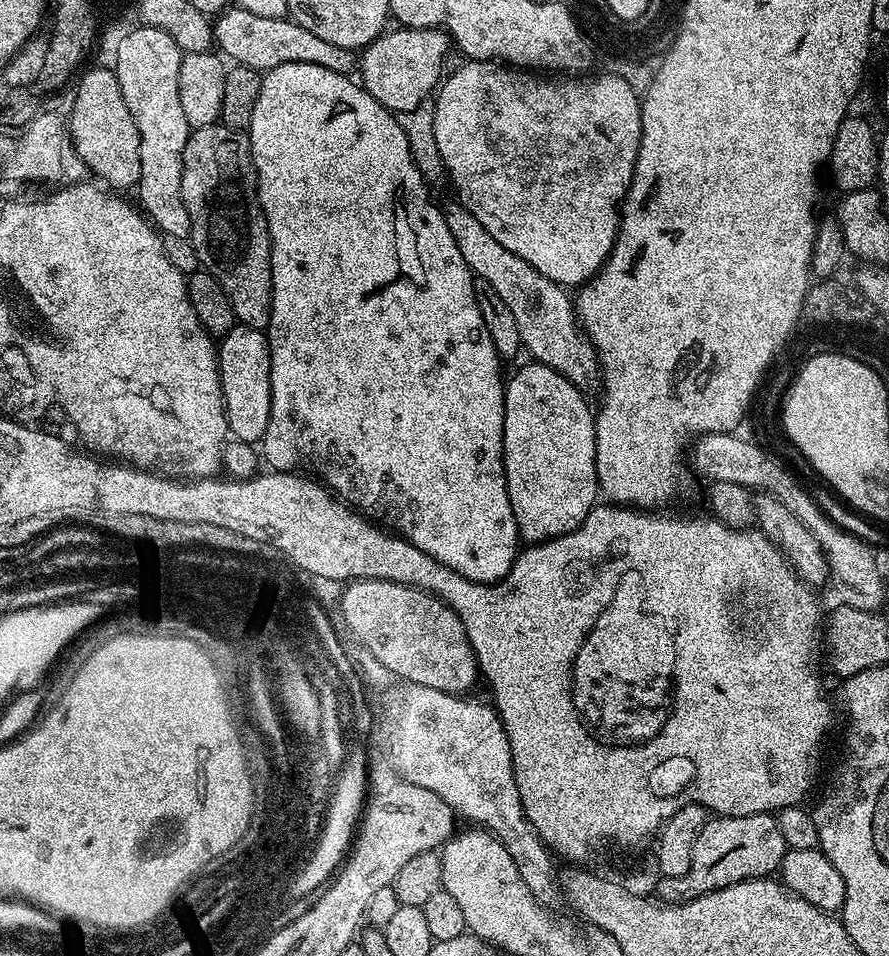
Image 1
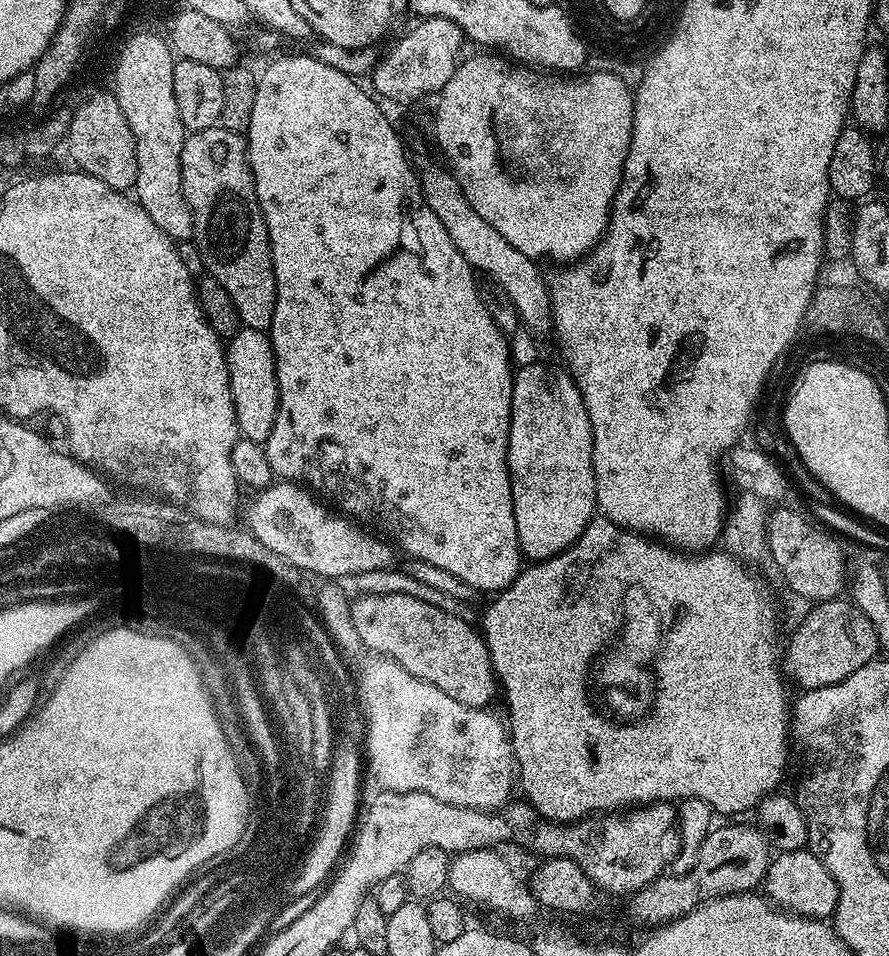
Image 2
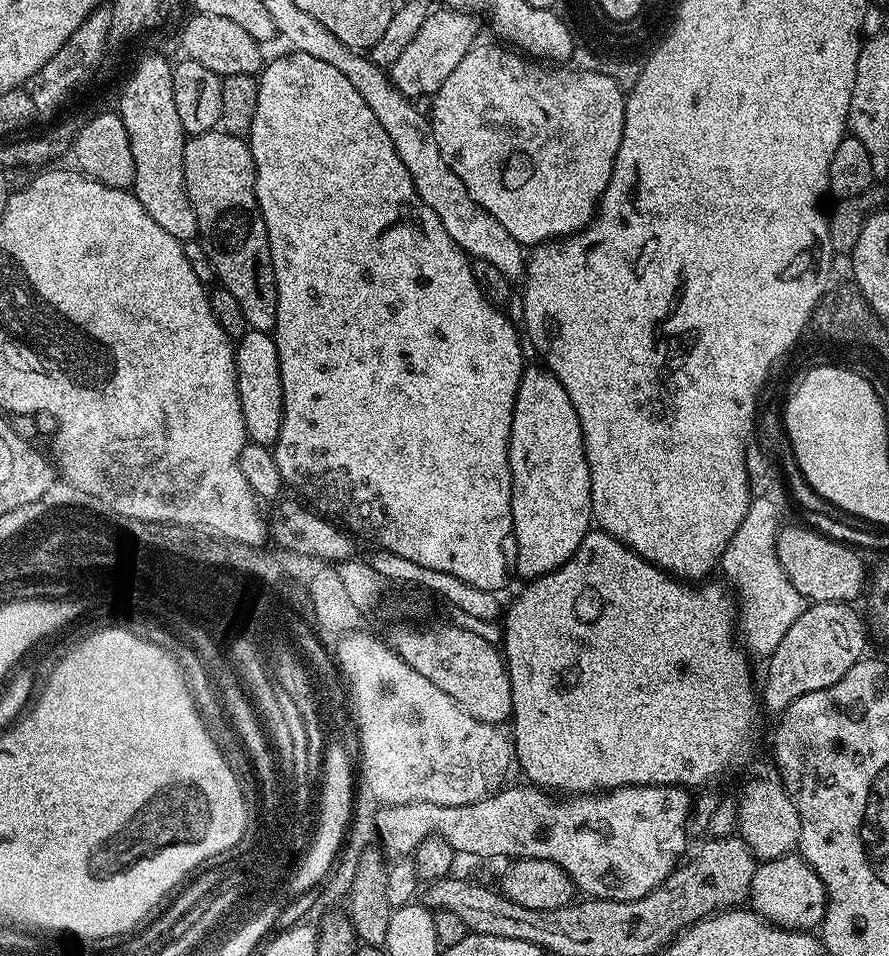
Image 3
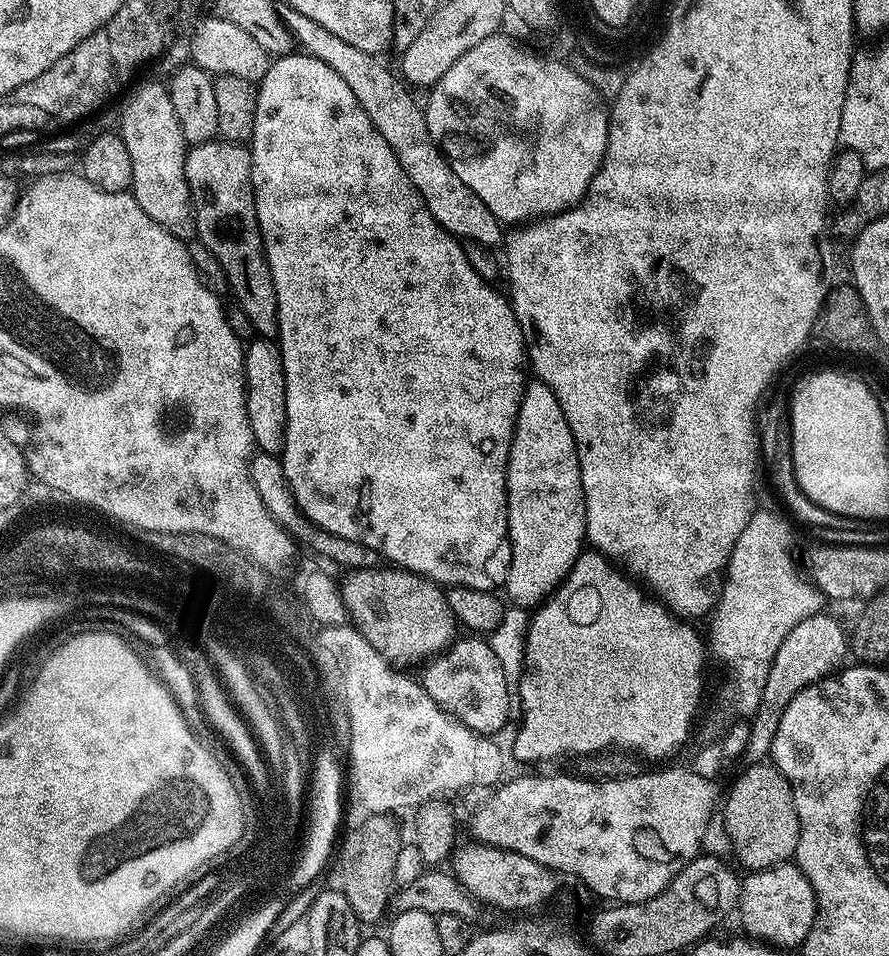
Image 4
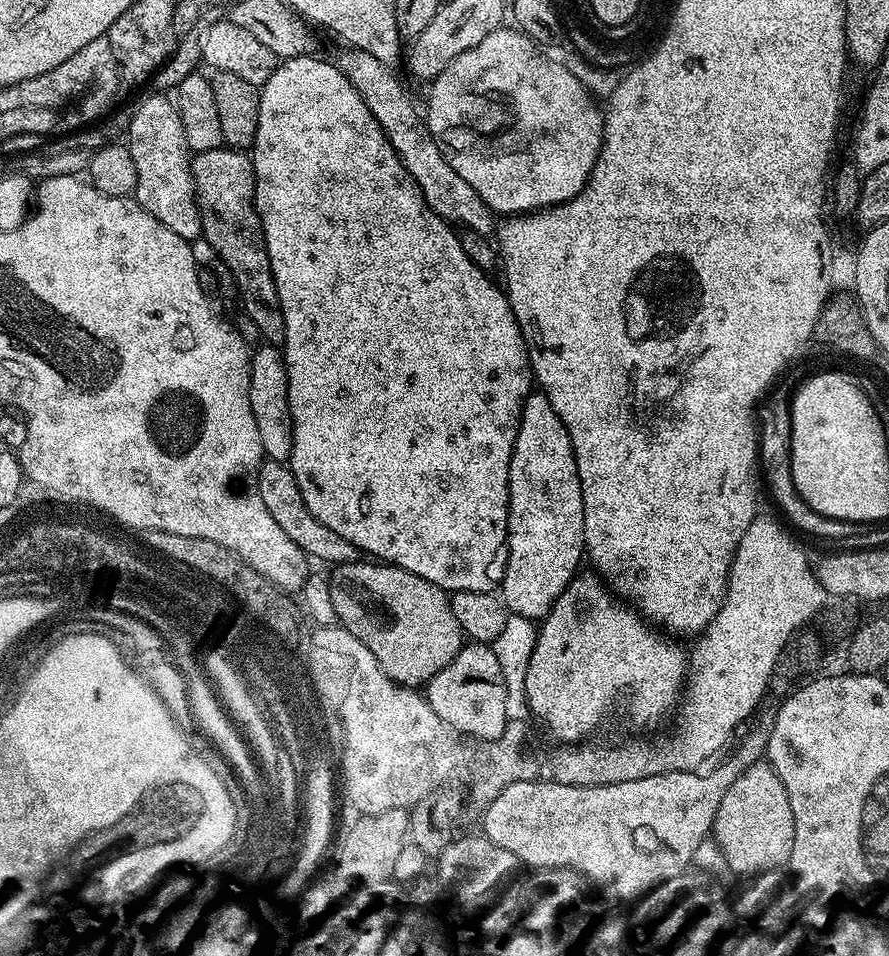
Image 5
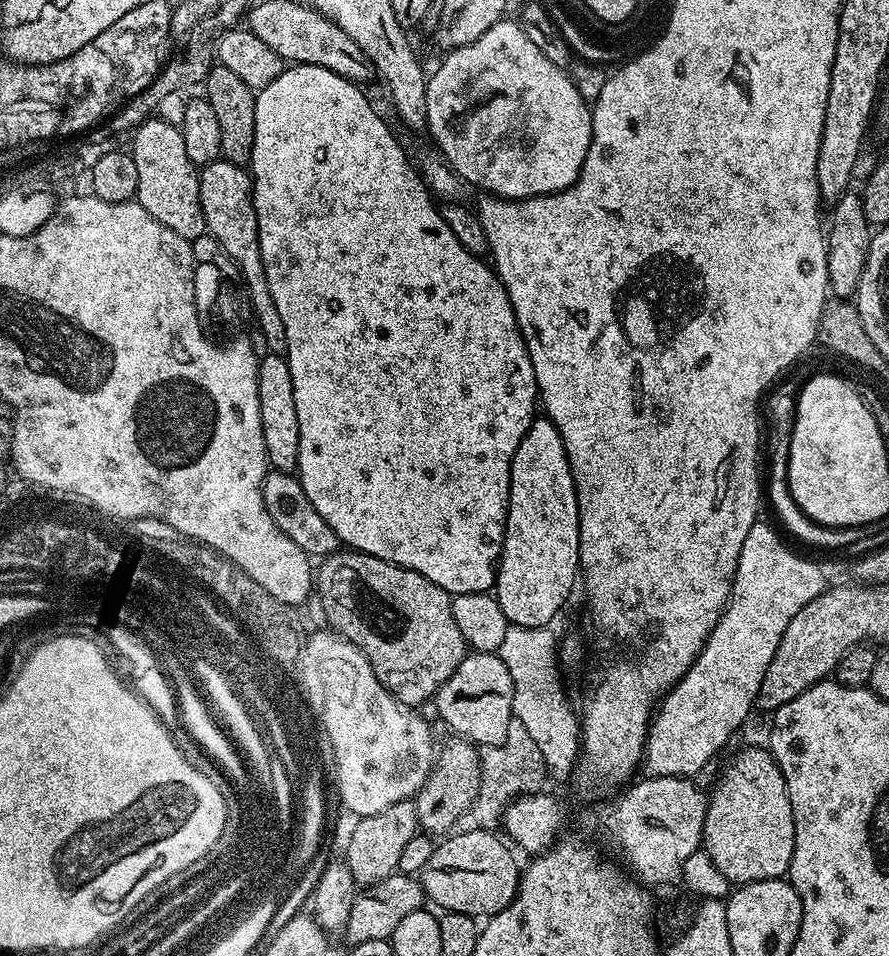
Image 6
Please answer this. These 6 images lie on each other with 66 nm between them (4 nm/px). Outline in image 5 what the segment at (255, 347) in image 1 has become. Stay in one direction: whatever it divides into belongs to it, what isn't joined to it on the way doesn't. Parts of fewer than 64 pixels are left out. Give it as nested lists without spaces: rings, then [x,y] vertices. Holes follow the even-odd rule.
[[[261,343],[251,353],[248,373],[250,374],[250,410],[254,410],[254,426],[258,426],[258,438],[264,456],[269,460],[291,461],[292,415],[288,401],[288,371],[284,365],[283,351],[275,344]]]

